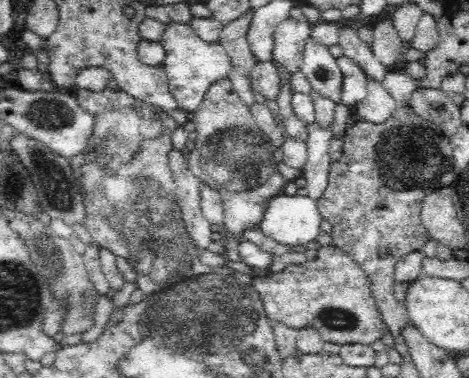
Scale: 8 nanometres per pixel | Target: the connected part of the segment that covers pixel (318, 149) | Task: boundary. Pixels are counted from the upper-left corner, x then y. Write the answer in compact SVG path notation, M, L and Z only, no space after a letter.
M316 121L305 126L307 127L305 146L308 159L302 169L302 176L306 178L307 196L317 202L329 182L331 162L328 149L330 149L330 139L334 137L334 126L332 122L322 126Z

